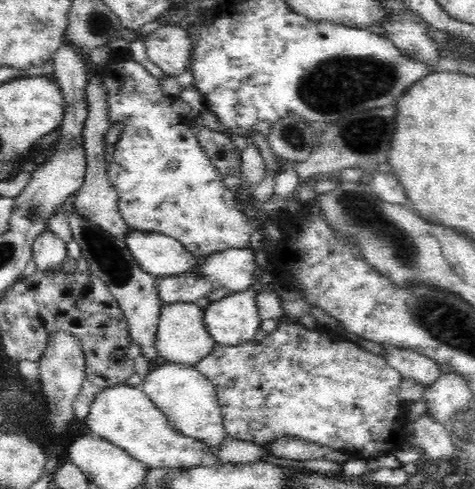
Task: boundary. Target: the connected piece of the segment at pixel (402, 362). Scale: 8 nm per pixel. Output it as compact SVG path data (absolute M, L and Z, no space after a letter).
M385 347L383 359L406 378L428 388L442 374L440 365L426 355L416 353L412 349Z

